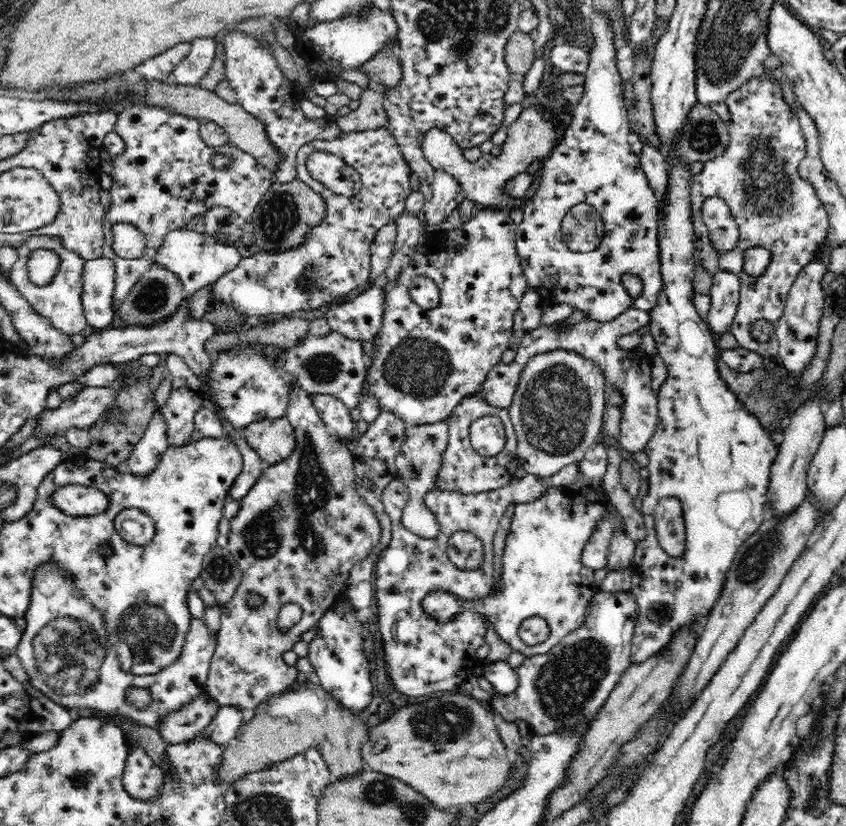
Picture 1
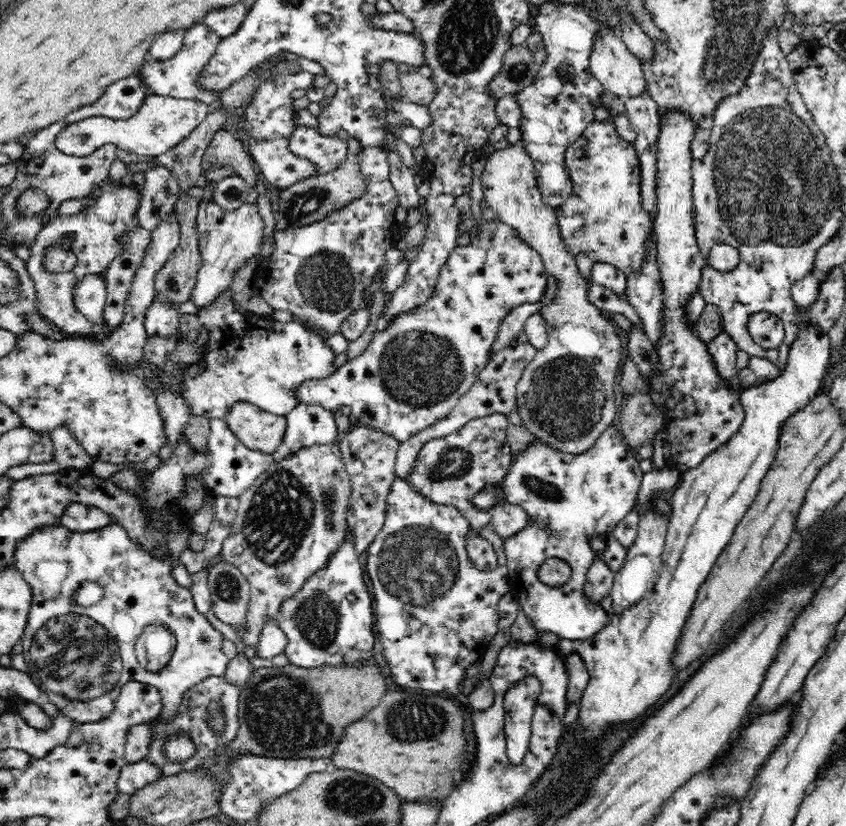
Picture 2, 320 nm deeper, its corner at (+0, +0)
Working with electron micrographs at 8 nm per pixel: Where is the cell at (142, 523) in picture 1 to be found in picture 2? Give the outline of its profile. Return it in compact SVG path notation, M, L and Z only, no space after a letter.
M72 502L62 513L60 524L70 527L76 532L87 533L114 523L110 521L108 514L103 513L96 506L83 506L78 502Z

